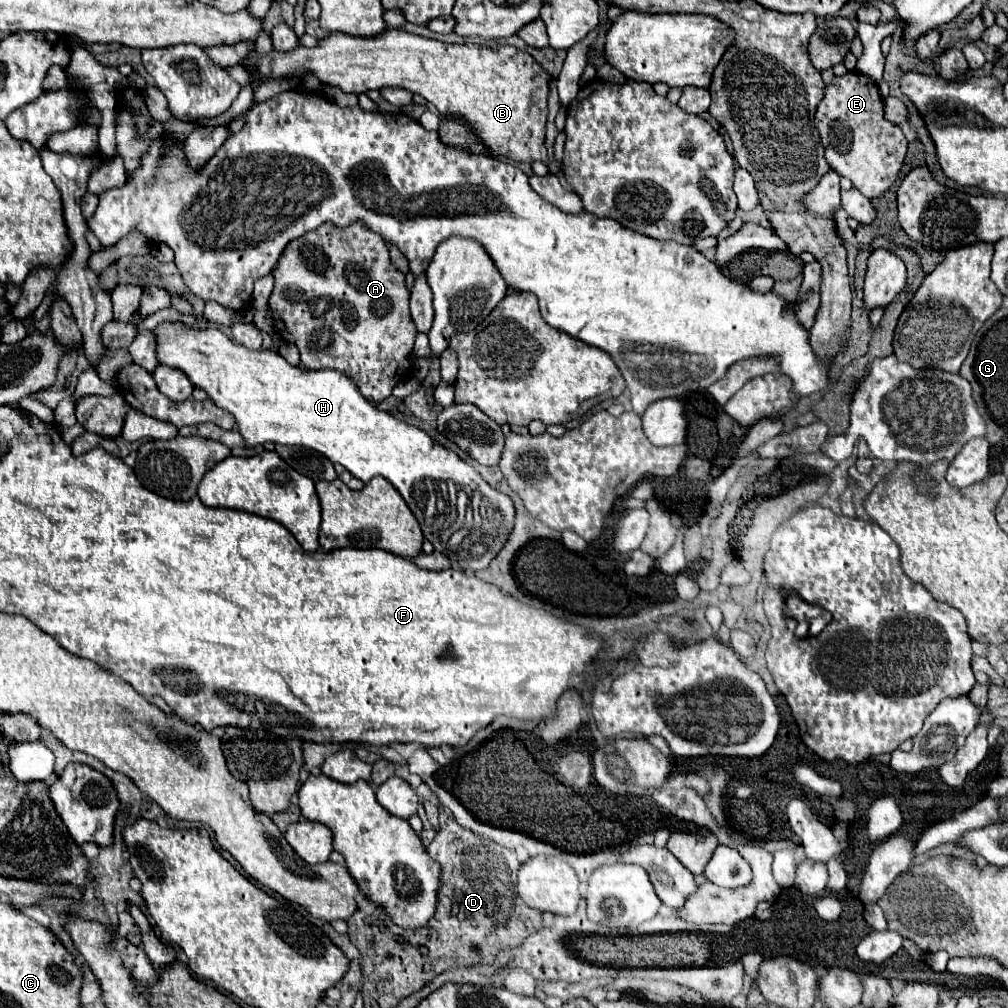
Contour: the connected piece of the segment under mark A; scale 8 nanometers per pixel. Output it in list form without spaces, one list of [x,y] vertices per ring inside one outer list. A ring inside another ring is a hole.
[[[359,221],[349,227],[323,223],[285,247],[275,267],[275,287],[269,297],[269,309],[277,321],[277,329],[285,329],[285,321],[289,319],[289,341],[297,345],[303,367],[337,369],[355,381],[365,399],[379,403],[391,397],[417,337],[417,327],[409,313],[409,293],[405,273],[393,267],[389,247],[379,233]]]

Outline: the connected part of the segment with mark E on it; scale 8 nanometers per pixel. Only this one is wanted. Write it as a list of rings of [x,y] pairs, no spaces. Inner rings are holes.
[[[857,71],[833,77],[833,81],[825,87],[823,101],[817,107],[815,125],[821,133],[829,165],[839,175],[851,179],[853,187],[867,199],[879,197],[897,181],[907,153],[907,139],[901,127],[883,117],[883,99],[873,79]]]

